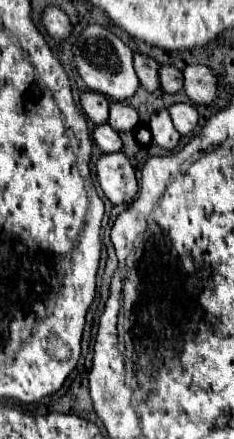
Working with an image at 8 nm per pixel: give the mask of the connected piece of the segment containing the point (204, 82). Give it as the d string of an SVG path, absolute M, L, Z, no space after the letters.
M204 64L184 68L184 92L194 104L212 104L218 98L218 78Z

